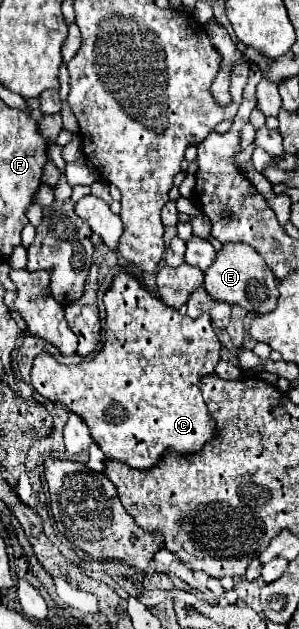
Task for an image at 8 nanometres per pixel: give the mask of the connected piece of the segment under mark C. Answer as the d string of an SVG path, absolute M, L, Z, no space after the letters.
M118 272L104 294L106 308L106 342L92 358L80 366L66 366L56 362L52 354L38 354L32 364L32 386L38 394L52 402L64 404L78 414L90 428L94 442L102 448L106 458L120 460L132 468L152 468L166 450L178 454L198 452L206 440L216 436L216 424L210 418L202 392L200 378L214 374L220 360L220 342L212 328L210 316L190 318L152 296L132 274Z

